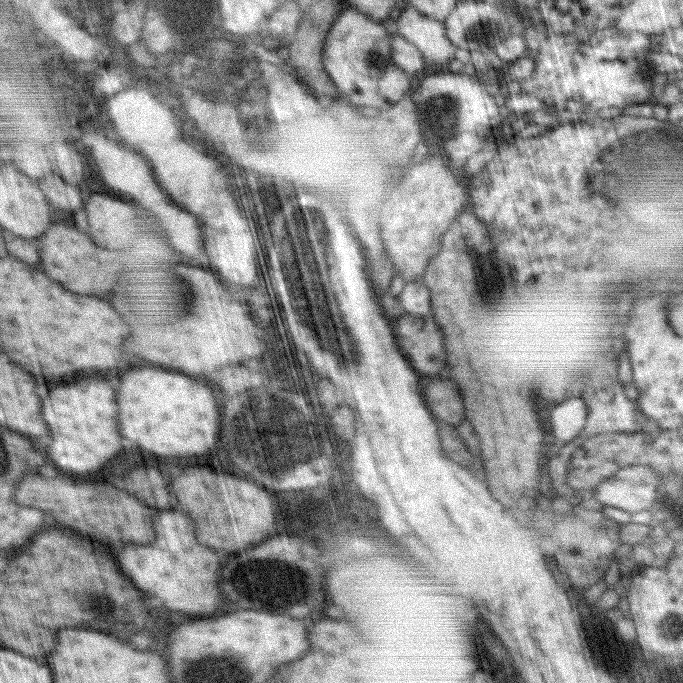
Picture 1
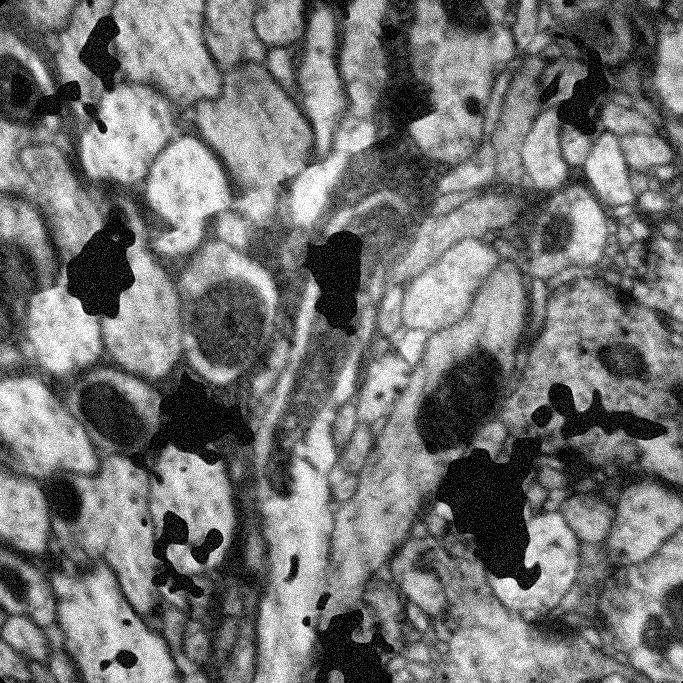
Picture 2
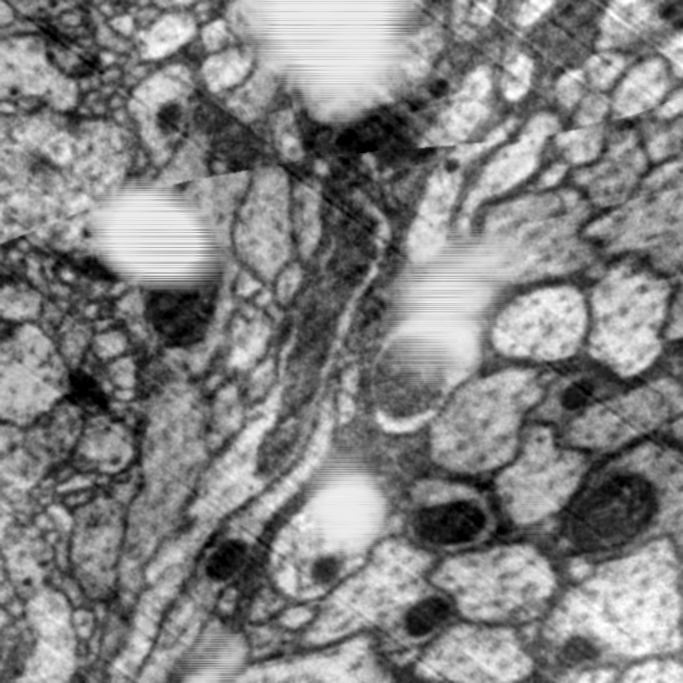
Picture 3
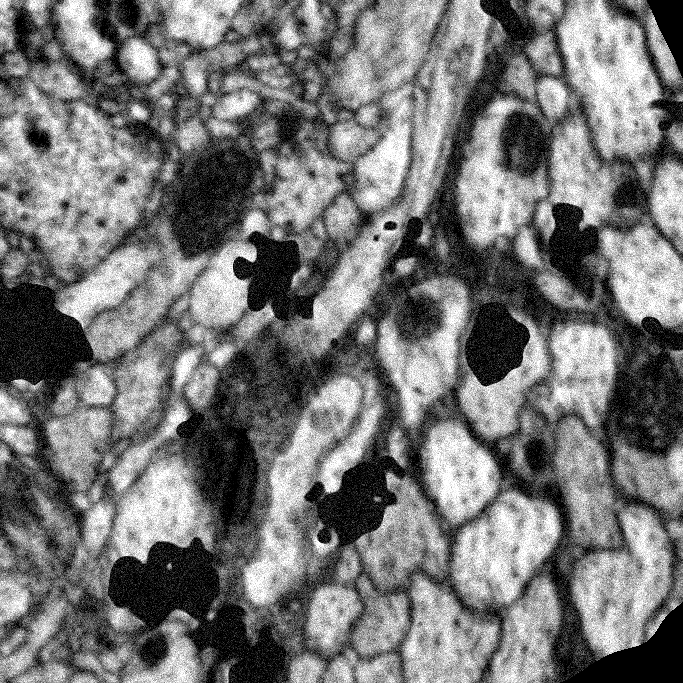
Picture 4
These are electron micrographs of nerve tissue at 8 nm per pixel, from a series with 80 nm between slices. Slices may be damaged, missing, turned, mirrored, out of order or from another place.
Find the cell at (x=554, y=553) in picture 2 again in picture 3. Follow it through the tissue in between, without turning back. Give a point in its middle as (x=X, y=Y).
(x=23, y=376)

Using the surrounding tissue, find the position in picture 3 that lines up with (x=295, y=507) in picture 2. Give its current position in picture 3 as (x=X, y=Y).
(x=238, y=477)

